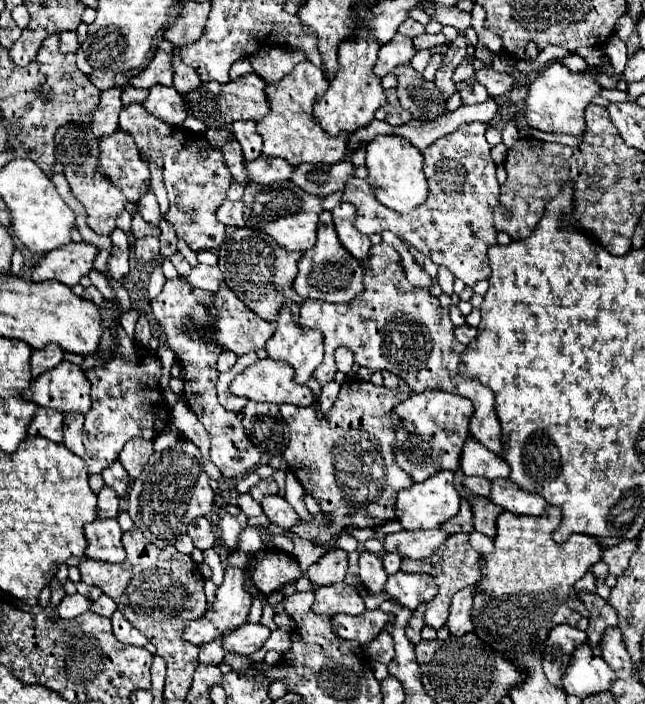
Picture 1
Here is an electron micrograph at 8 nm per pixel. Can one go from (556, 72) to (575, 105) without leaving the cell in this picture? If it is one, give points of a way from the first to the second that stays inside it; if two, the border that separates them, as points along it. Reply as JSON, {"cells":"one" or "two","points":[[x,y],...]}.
{"cells":"one","points":[[561,89]]}

